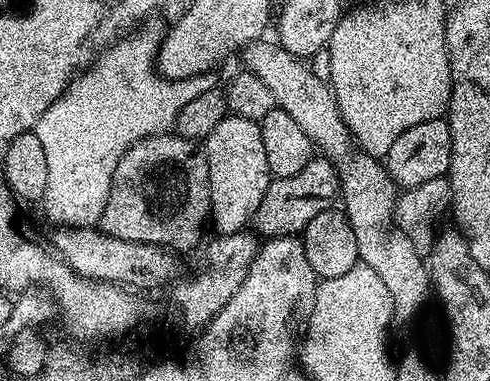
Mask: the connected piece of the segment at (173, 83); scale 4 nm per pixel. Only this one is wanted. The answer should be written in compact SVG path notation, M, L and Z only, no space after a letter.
M150 18L128 34L112 41L88 68L73 77L64 93L43 112L34 132L47 161L46 193L41 201L54 225L91 228L100 225L111 178L119 158L148 136L168 133L177 116L199 94L218 87L212 71L186 80L166 80L155 67L163 27Z

